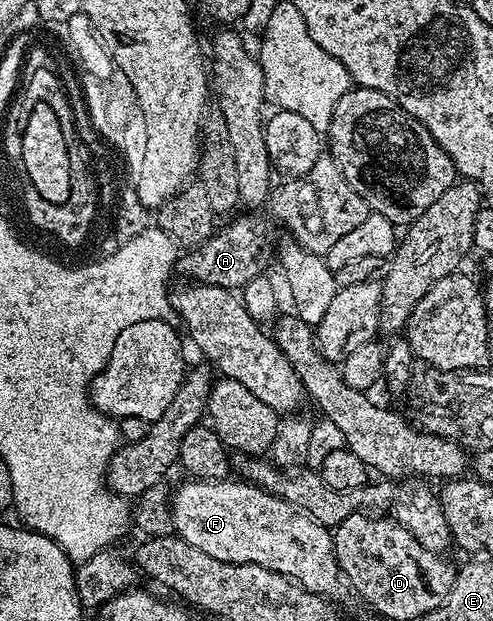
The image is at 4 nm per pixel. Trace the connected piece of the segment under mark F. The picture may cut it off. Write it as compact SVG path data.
M190 479L172 493L173 532L219 562L254 564L275 570L326 598L343 584L333 549L333 532L287 501L244 479Z

